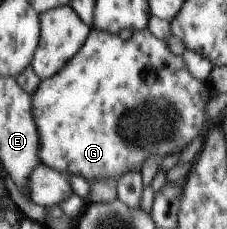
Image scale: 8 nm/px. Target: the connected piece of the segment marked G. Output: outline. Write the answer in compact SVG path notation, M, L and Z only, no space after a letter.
M146 27L141 30L132 30L131 36L125 41L121 40L117 34L91 29L77 53L57 73L40 80L33 95L30 95L31 115L38 131L38 161L53 171L81 176L86 183L100 177L112 177L116 181L116 177L122 176L123 172L129 170L139 172L143 159L148 155L158 154L163 158L167 153L180 152L191 139L197 137L197 133L201 131L205 123L203 110L211 96L210 93L211 89L206 81L201 82L193 78L187 72L181 56L173 54L169 46L163 40L154 38Z

